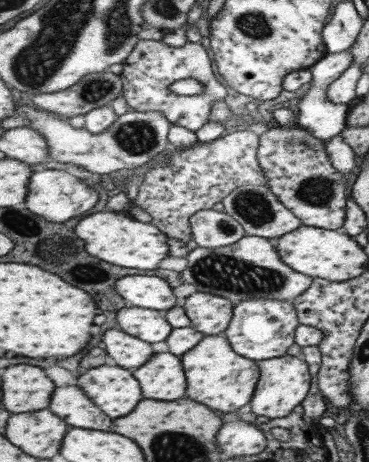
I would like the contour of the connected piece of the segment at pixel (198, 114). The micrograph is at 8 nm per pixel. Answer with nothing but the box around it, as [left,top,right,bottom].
[120,39,227,132]

